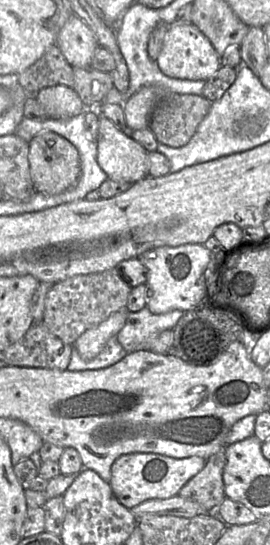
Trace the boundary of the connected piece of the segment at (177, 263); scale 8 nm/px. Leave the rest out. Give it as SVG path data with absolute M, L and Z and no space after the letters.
M184 244L150 249L137 257L147 269L147 308L153 314L190 311L201 306L205 277L213 270L216 255L203 244Z

